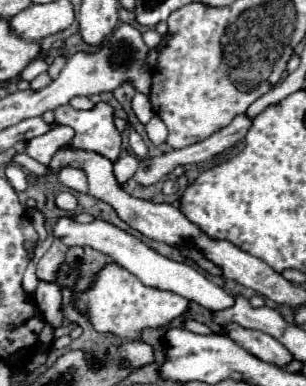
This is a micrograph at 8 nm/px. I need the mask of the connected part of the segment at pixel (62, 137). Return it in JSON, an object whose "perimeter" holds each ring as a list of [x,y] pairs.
{"perimeter":[[[56,125],[56,127],[50,129],[48,133],[44,133],[42,137],[34,137],[32,141],[28,141],[26,153],[28,153],[32,159],[48,165],[50,159],[54,157],[54,153],[56,153],[62,145],[66,145],[66,143],[72,139],[72,135],[74,135],[74,131],[72,131],[70,127],[60,127],[60,125]]]}

